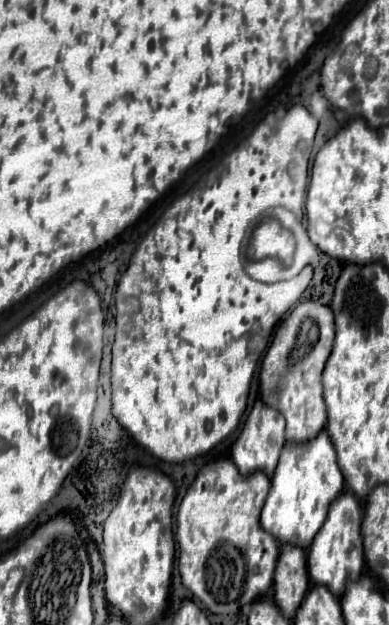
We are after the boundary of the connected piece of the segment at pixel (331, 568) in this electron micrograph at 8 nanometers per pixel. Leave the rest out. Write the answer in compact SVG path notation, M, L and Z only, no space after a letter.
M352 491L340 493L336 501L332 501L332 509L328 509L328 521L324 521L324 529L316 533L316 541L312 541L308 549L308 571L316 585L326 585L334 595L342 595L346 583L356 581L364 571L364 545L360 537L360 521L362 521L362 503Z

